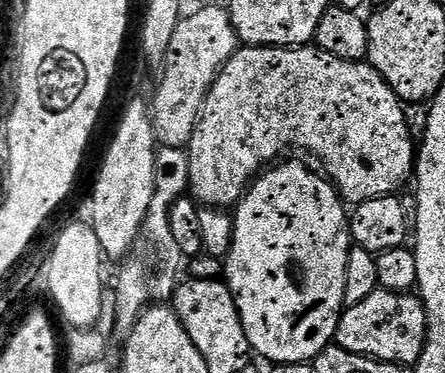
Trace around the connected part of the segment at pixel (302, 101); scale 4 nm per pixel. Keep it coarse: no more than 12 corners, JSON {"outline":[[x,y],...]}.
{"outline":[[241,47],[202,103],[188,192],[236,206],[306,149],[353,207],[415,173],[365,61]]}

